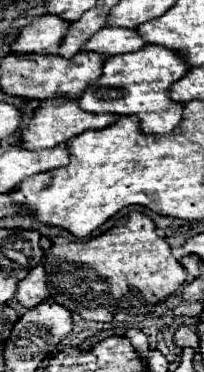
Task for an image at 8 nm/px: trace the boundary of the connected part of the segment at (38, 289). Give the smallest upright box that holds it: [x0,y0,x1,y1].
[16,266,48,308]

